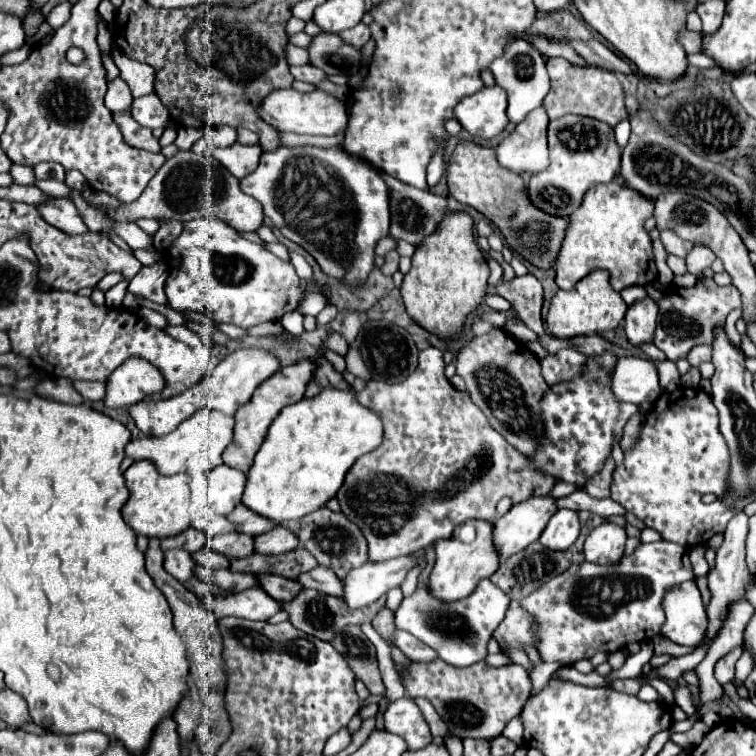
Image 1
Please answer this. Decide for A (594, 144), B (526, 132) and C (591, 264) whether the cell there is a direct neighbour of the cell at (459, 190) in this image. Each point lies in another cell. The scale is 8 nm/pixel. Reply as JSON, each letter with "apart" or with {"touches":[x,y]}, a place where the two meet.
{"A":{"touches":[538,205]},"B":{"touches":[505,166]},"C":{"touches":[562,242]}}

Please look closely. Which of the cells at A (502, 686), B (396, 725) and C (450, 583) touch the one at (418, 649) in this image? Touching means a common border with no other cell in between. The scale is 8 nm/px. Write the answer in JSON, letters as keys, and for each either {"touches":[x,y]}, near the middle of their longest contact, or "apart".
{"A":{"touches":[425,662]},"B":"apart","C":"apart"}

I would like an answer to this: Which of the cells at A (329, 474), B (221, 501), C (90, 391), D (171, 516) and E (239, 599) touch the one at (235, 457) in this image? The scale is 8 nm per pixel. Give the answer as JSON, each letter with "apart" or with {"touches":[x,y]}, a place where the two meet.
{"A":{"touches":[267,428]},"B":{"touches":[235,468]},"C":"apart","D":"apart","E":"apart"}

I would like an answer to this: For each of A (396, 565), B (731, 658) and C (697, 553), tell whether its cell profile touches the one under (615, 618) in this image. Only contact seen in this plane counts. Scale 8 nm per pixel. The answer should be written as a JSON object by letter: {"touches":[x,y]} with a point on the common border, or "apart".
{"A":"apart","B":"apart","C":{"touches":[691,564]}}

